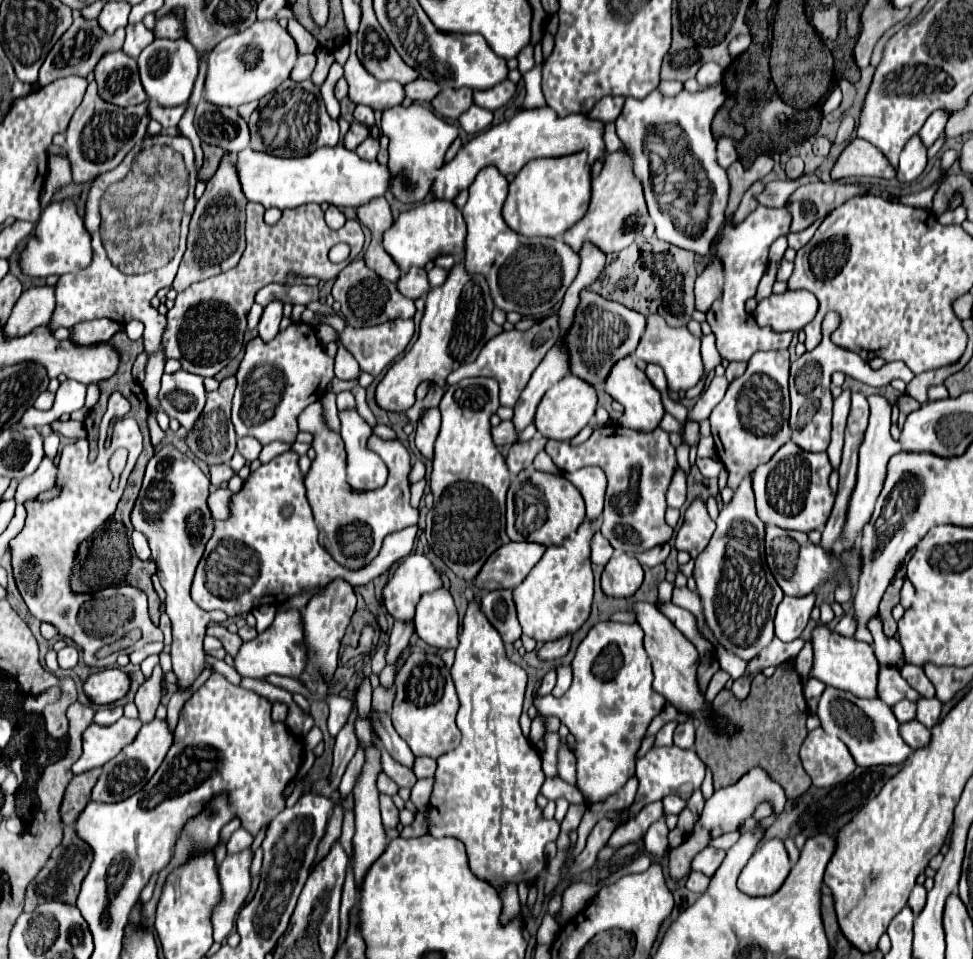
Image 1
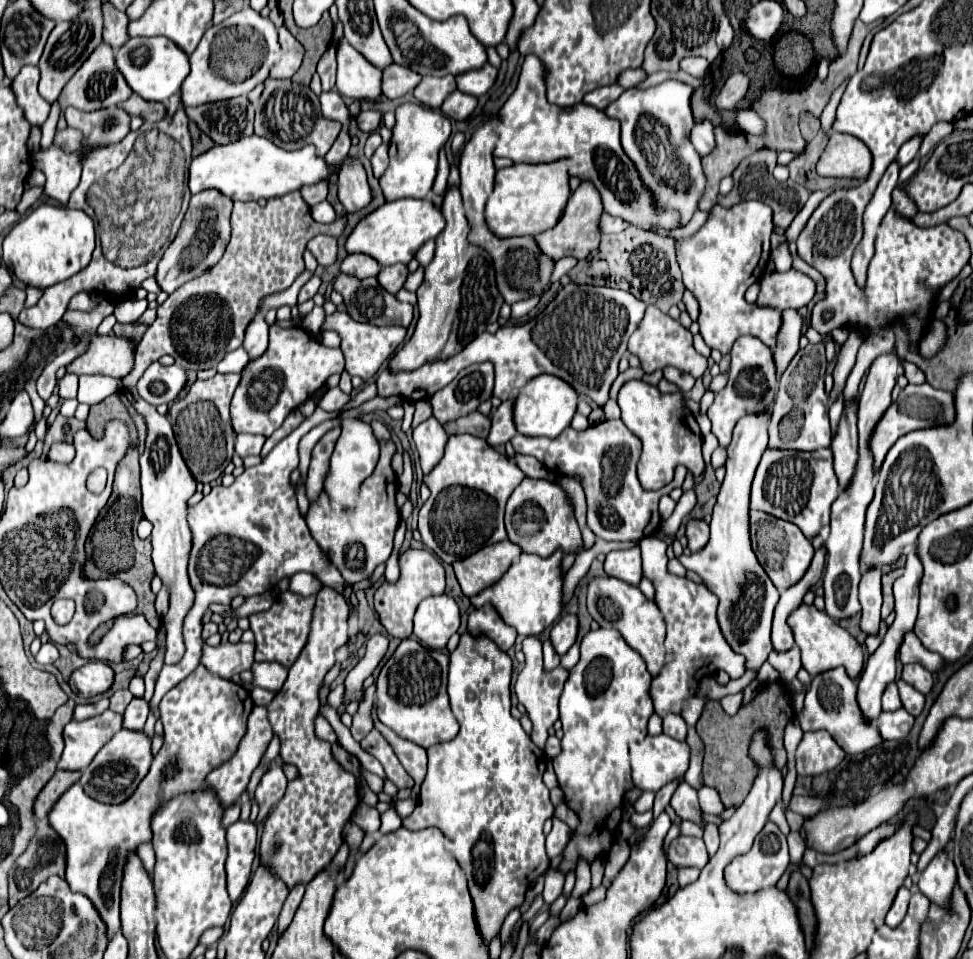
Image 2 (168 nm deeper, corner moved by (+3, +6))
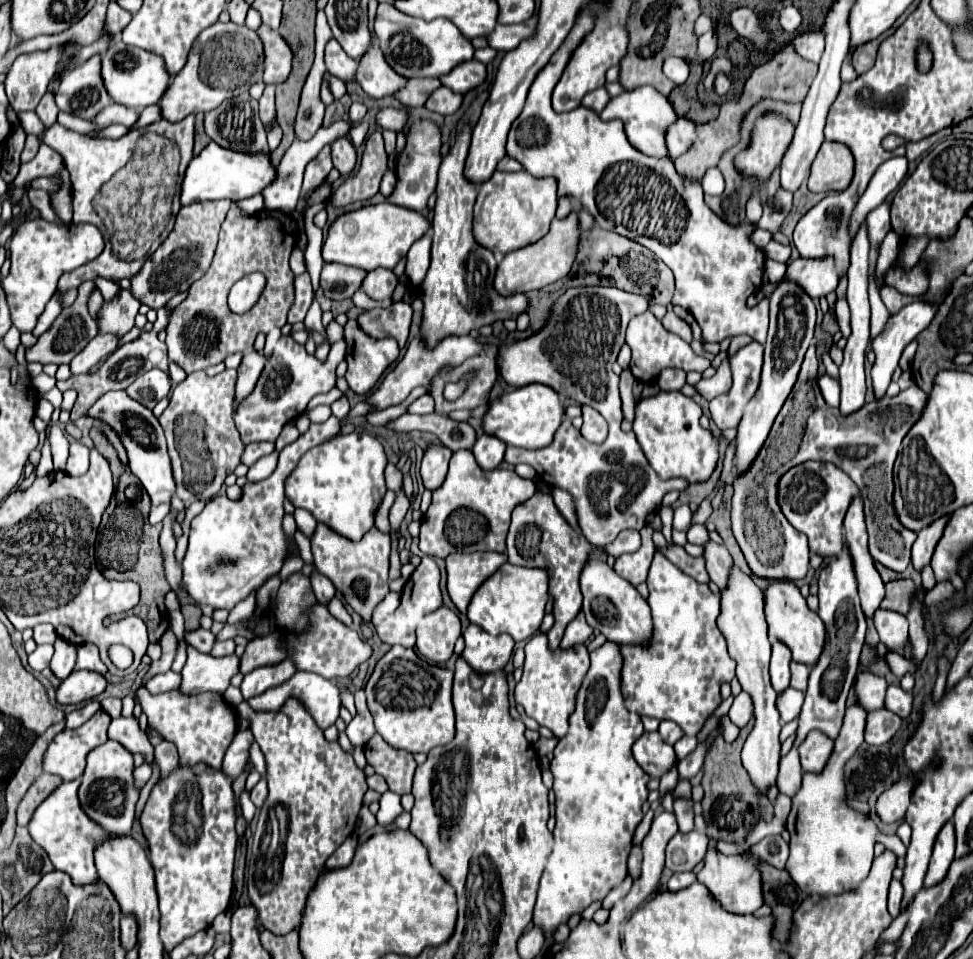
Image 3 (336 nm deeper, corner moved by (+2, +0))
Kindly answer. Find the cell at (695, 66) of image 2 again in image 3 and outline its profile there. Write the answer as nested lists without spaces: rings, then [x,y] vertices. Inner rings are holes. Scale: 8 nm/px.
[[[670,56],[670,58],[666,58],[664,64],[662,64],[662,72],[664,72],[664,76],[670,78],[674,84],[684,84],[686,78],[688,78],[688,74],[690,74],[690,68],[688,68],[686,60]]]

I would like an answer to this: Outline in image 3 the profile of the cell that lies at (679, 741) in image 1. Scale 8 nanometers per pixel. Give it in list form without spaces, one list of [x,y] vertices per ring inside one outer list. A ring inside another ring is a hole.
[[[664,720],[664,722],[660,722],[660,726],[658,726],[658,732],[660,732],[660,736],[662,736],[662,740],[664,742],[668,742],[670,746],[674,744],[674,742],[678,742],[684,734],[682,734],[682,730],[680,730],[680,726],[676,724],[676,722],[670,722],[670,720]]]

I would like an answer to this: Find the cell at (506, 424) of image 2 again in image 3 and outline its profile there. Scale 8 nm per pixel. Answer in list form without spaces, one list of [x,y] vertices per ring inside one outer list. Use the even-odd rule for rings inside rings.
[[[482,434],[472,448],[476,462],[478,462],[478,466],[482,466],[482,470],[498,468],[504,458],[504,450],[506,450],[506,444],[498,442],[498,438],[490,438],[486,434]]]

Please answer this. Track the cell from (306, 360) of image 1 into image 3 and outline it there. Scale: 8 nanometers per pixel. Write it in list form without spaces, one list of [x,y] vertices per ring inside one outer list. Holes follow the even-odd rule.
[[[282,336],[274,348],[272,358],[266,362],[262,370],[254,394],[250,394],[250,398],[246,398],[246,402],[242,402],[234,412],[234,422],[242,436],[242,442],[274,442],[282,426],[288,420],[298,418],[316,394],[324,394],[334,388],[336,368],[338,362],[345,360],[346,352],[346,342],[343,339],[339,340],[331,346],[328,360],[322,364],[320,360],[316,360],[316,356],[310,356],[306,348],[300,346],[292,336]]]

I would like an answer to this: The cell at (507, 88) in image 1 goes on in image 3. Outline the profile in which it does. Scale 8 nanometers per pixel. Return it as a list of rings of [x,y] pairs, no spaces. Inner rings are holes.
[[[468,60],[460,62],[458,66],[454,66],[454,70],[450,70],[450,74],[440,76],[438,80],[442,82],[442,86],[448,86],[450,90],[464,94],[482,84],[484,78],[486,78],[486,66],[478,60]]]

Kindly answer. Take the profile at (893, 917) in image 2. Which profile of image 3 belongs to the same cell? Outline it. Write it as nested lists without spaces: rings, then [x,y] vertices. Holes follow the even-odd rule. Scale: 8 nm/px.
[[[898,880],[890,882],[890,894],[888,894],[888,912],[892,914],[892,918],[898,916],[898,906],[902,902],[902,884]]]

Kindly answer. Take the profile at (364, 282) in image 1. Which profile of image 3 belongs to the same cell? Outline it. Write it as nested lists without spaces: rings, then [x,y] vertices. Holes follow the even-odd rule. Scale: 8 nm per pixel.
[[[396,302],[390,308],[374,308],[358,318],[360,328],[372,338],[394,338],[404,348],[408,328],[412,320],[412,308],[408,302]]]

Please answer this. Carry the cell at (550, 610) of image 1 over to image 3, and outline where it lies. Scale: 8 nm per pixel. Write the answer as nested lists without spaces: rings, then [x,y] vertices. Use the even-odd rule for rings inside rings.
[[[504,562],[486,582],[476,590],[468,606],[468,620],[478,624],[484,632],[498,636],[510,634],[516,642],[526,640],[538,632],[548,602],[548,574],[538,568],[522,568]]]

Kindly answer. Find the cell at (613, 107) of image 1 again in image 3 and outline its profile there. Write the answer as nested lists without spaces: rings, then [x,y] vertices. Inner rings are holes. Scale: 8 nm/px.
[[[596,88],[596,90],[588,92],[588,94],[582,98],[582,106],[592,108],[594,112],[602,112],[602,108],[608,104],[608,100],[610,100],[608,92],[606,92],[604,88]]]

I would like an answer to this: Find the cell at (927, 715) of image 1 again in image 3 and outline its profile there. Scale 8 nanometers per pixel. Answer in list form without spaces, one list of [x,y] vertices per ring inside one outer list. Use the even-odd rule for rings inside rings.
[[[888,686],[884,708],[900,718],[906,718],[912,712],[912,692],[904,692],[900,686]]]

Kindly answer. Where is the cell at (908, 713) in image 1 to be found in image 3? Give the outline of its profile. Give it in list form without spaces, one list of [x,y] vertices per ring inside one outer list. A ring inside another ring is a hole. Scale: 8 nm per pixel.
[[[858,670],[856,680],[854,680],[854,696],[856,704],[862,706],[864,710],[878,710],[884,708],[884,692],[886,692],[886,680],[872,674]]]

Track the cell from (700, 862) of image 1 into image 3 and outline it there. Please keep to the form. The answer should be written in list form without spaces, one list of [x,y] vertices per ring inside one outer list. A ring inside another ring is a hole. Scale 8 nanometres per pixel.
[[[692,830],[688,834],[676,832],[666,846],[666,868],[672,872],[688,872],[704,860],[708,850],[706,834]]]

